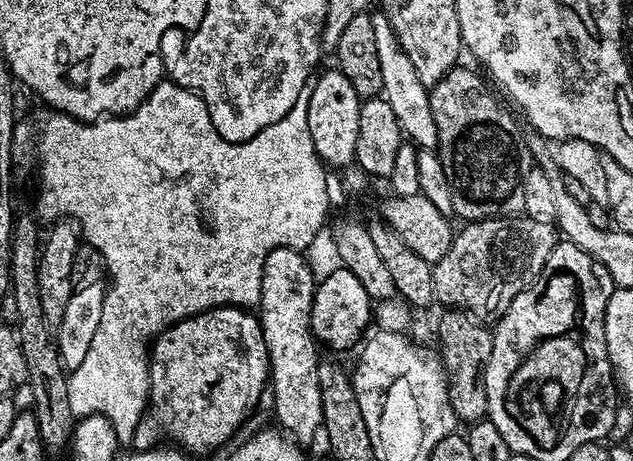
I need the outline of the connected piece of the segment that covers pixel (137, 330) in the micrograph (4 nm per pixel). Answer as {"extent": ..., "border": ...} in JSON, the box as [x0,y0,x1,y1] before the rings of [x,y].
{"extent":[35,80,328,432],"border":[[[162,80],[150,92],[148,99],[131,114],[105,116],[94,122],[82,122],[79,118],[71,118],[69,114],[48,112],[45,118],[36,122],[36,158],[40,161],[40,178],[44,181],[44,191],[36,198],[35,213],[41,219],[74,220],[83,241],[99,247],[105,256],[107,277],[111,280],[105,292],[105,311],[103,322],[108,322],[108,338],[100,334],[94,338],[83,357],[82,364],[68,374],[68,391],[70,392],[70,408],[73,415],[104,414],[112,422],[115,430],[125,432],[132,430],[140,422],[140,413],[144,410],[144,402],[150,398],[150,347],[161,330],[181,322],[184,318],[193,318],[203,310],[215,310],[218,306],[239,306],[241,308],[259,307],[262,296],[262,268],[266,264],[266,256],[279,246],[289,246],[301,252],[316,238],[316,233],[324,226],[328,218],[328,174],[323,162],[316,154],[314,140],[310,140],[310,92],[314,92],[314,81],[302,84],[302,92],[298,92],[298,100],[294,100],[294,108],[278,120],[278,124],[270,124],[258,136],[245,142],[228,142],[214,128],[210,120],[210,112],[206,104],[194,91],[182,88],[171,80]]]}

